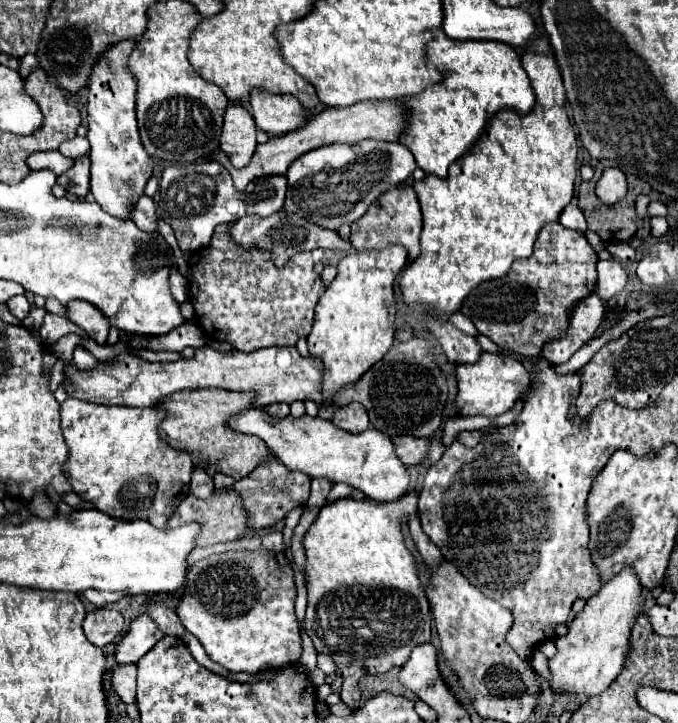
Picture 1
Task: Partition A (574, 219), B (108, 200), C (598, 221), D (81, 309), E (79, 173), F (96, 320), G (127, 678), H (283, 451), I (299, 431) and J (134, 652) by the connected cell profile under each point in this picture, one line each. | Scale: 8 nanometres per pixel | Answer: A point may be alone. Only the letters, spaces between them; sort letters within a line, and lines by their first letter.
A
B
C
D F
E
G
H I
J

